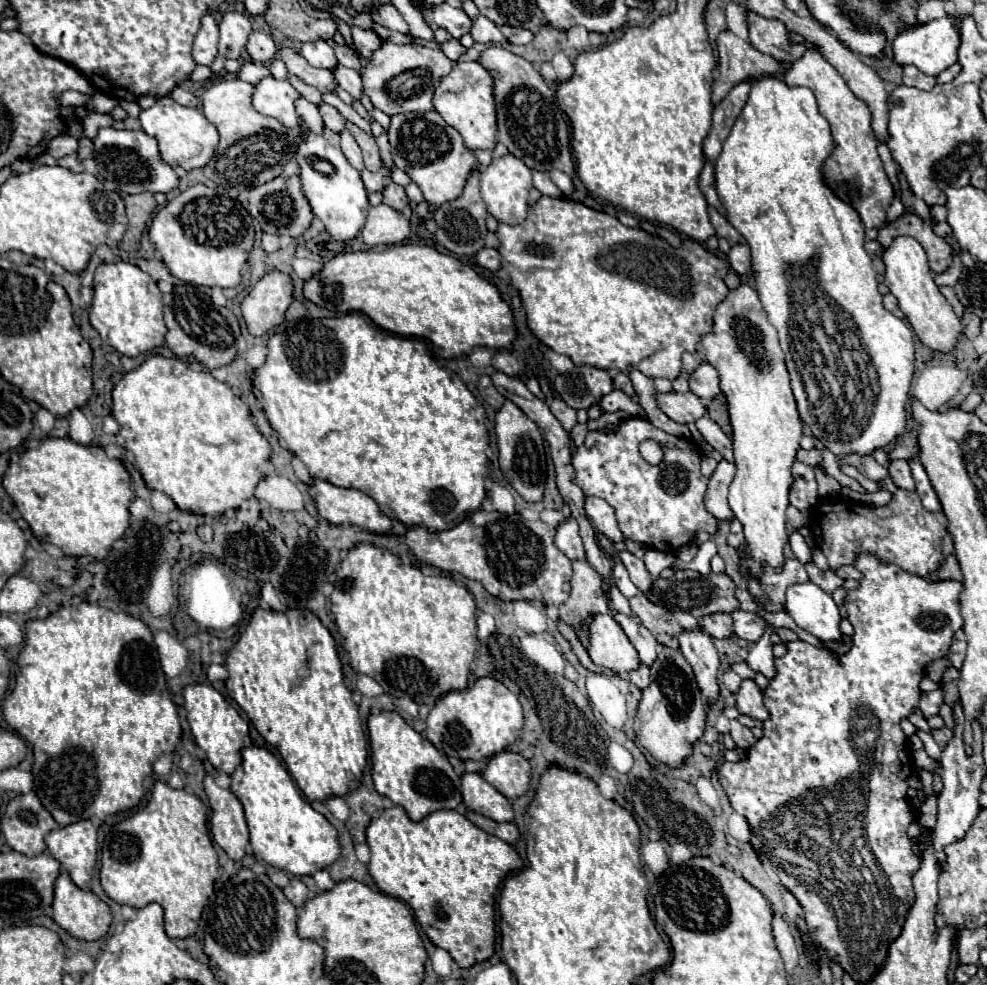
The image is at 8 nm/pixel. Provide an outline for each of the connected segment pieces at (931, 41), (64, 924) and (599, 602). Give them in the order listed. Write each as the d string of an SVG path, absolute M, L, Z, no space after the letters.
M939 18L933 22L927 22L923 26L915 26L913 30L907 30L903 34L899 34L893 42L893 54L895 60L905 66L905 64L913 64L917 66L921 72L929 74L929 76L937 76L941 74L945 68L953 66L957 62L957 48L961 44L961 18Z
M61 872L55 882L53 918L69 934L83 940L97 940L109 930L111 910L97 894L75 886L69 874Z
M575 560L573 578L571 578L571 594L559 606L559 618L577 630L595 614L607 614L607 612L609 612L609 606L603 596L601 578L589 566L587 560Z

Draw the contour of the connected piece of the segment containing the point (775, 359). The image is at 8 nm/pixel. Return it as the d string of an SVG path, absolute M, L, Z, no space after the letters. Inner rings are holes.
M741 284L739 288L731 290L729 296L717 305L710 333L703 336L701 348L707 356L707 362L715 366L721 376L721 390L727 398L733 426L737 474L729 488L729 506L735 518L745 528L745 550L751 556L741 562L741 570L745 576L753 574L755 578L759 578L761 562L779 568L785 560L785 510L789 506L789 488L793 482L791 464L795 462L795 452L799 450L803 422L799 418L797 404L789 386L785 354L780 346L778 334L767 322L759 296L751 286ZM738 318L749 320L750 325L759 330L757 355L766 362L764 368L755 362L753 354L745 352L743 341L739 344L732 323Z

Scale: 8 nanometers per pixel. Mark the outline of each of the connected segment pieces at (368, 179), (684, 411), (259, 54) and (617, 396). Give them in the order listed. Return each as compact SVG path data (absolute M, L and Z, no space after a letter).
M383 166L379 172L369 172L369 170L363 170L361 172L361 178L365 182L365 188L369 192L377 192L377 190L383 190L391 180L389 180L389 170Z
M693 392L657 394L657 402L659 402L661 410L675 422L695 422L695 420L707 416L707 408L703 406L701 398L697 398Z
M251 34L247 52L255 62L269 62L269 36Z
M613 390L611 394L607 394L603 400L601 400L601 412L607 414L607 412L617 412L617 410L623 410L627 412L629 416L639 416L643 418L645 416L645 410L633 402L625 392L621 390Z

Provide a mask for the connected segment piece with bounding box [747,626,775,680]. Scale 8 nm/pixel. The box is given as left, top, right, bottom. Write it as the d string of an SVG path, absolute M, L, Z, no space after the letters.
M769 626L763 634L763 638L757 641L757 644L749 650L747 664L755 670L761 672L765 678L775 678L775 656L773 656L773 644L769 636L773 634L773 628Z

